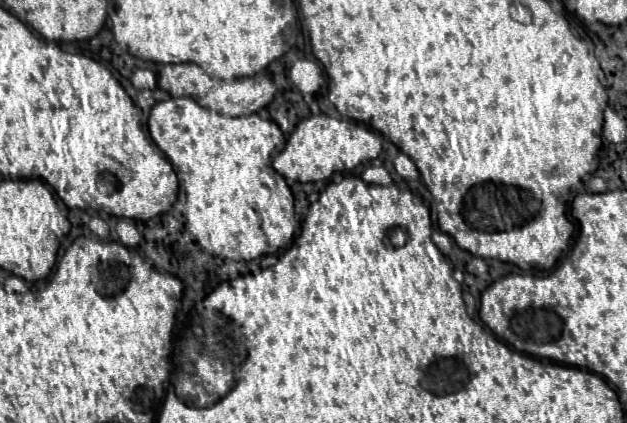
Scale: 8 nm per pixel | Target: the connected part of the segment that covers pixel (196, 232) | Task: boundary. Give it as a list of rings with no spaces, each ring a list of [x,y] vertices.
[[[171,97],[155,103],[151,109],[149,131],[157,147],[183,175],[187,191],[187,227],[207,253],[233,261],[253,261],[257,257],[271,255],[291,237],[295,229],[293,193],[285,177],[273,169],[273,159],[285,149],[287,139],[273,119],[265,119],[257,113],[225,117],[203,107],[193,97]]]

